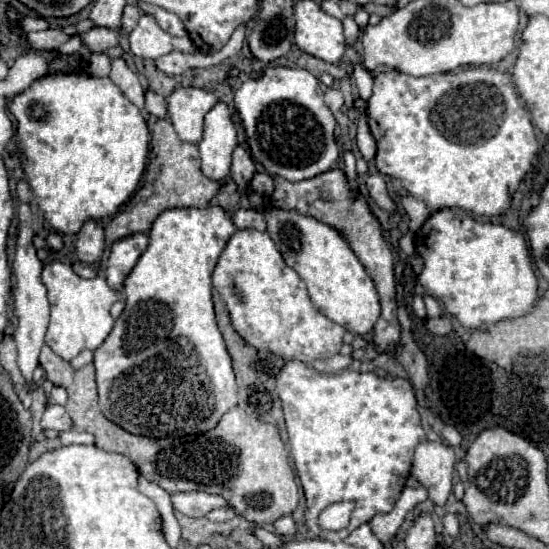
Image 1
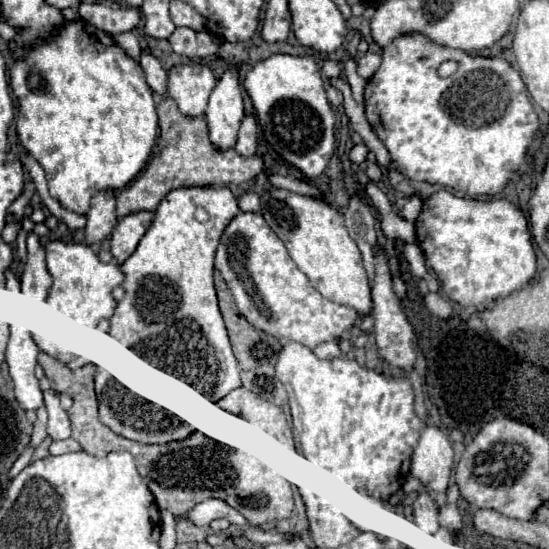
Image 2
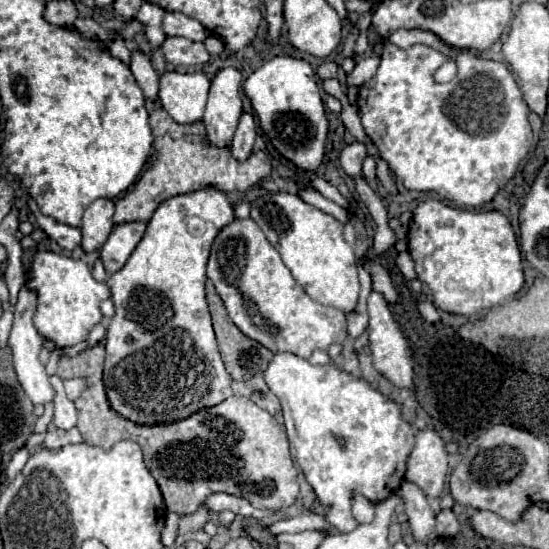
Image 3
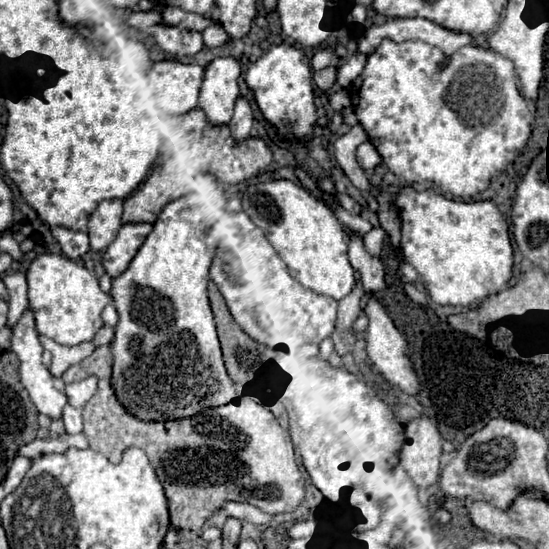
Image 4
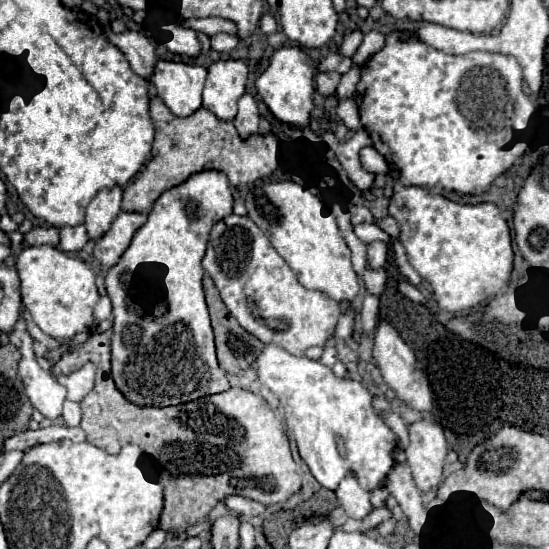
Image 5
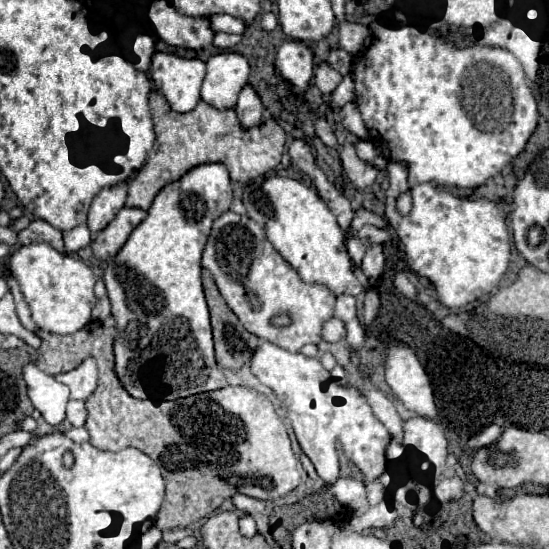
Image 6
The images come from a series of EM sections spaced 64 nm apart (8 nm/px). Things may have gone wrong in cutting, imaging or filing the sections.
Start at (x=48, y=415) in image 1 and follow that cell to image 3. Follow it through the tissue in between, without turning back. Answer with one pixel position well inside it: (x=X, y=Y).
(x=66, y=416)

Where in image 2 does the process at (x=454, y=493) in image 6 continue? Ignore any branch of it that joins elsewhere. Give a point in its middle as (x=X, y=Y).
(x=509, y=468)

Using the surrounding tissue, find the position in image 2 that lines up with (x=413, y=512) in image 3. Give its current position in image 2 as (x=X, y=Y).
(x=417, y=504)

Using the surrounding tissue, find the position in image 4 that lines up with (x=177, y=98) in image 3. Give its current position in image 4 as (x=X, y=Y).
(x=171, y=92)

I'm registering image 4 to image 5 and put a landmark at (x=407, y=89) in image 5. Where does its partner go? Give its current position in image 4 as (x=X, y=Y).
(x=402, y=82)

